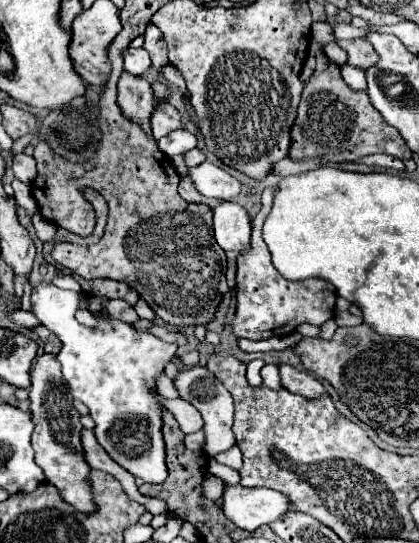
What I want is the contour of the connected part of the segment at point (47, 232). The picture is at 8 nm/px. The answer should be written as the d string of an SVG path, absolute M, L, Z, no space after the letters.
M37 210L37 214L31 218L33 220L33 226L35 226L35 232L37 232L37 238L41 240L41 242L55 242L55 234L57 234L57 228L55 228L55 224L49 224L43 216L41 216L41 212Z

